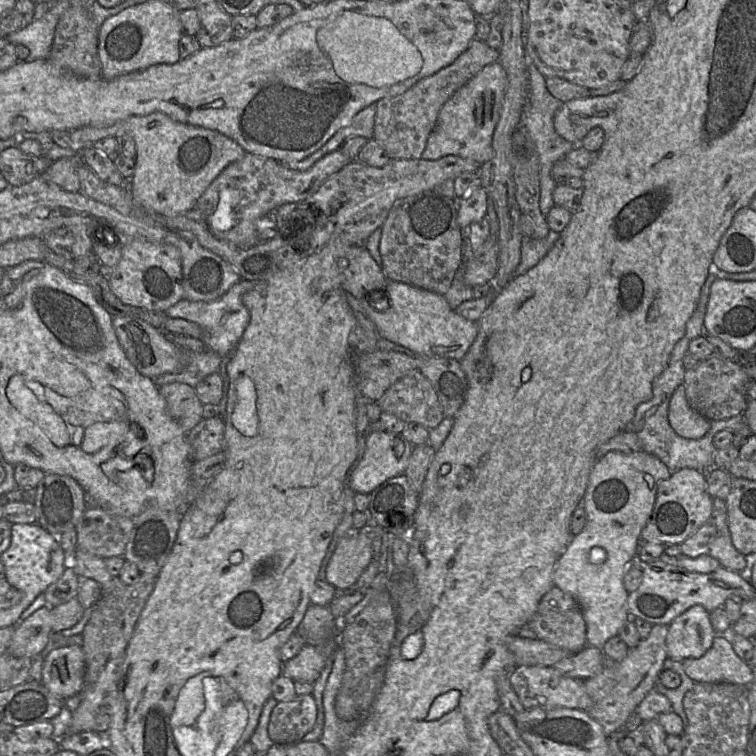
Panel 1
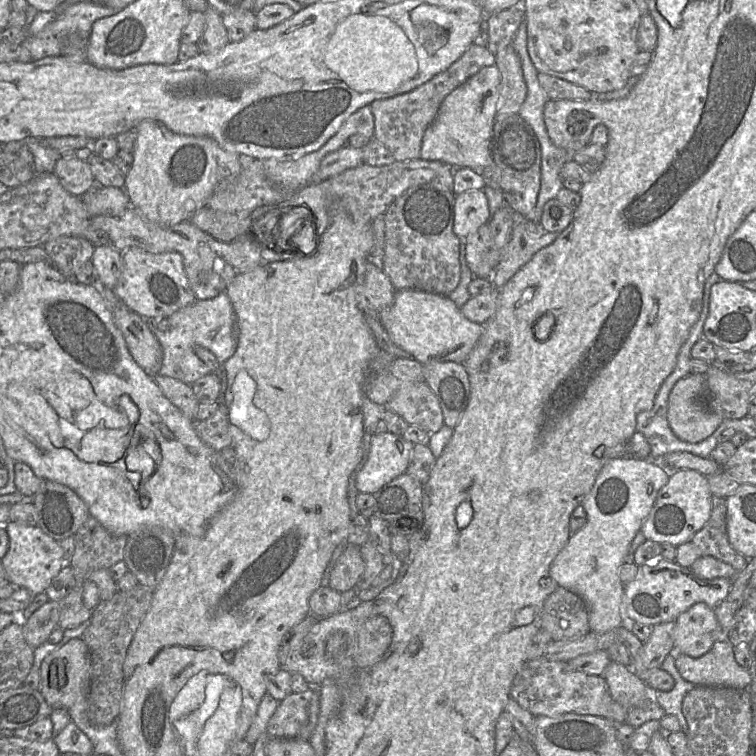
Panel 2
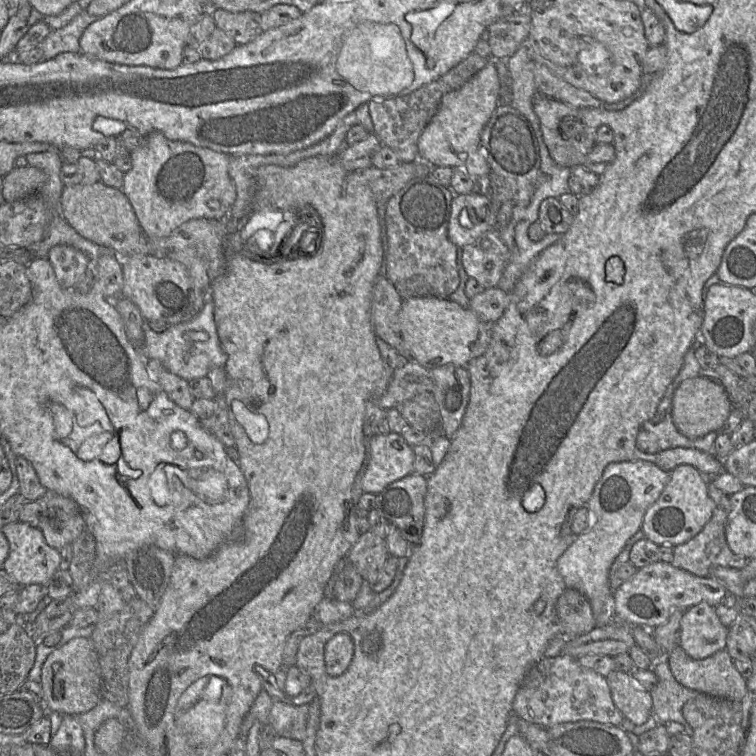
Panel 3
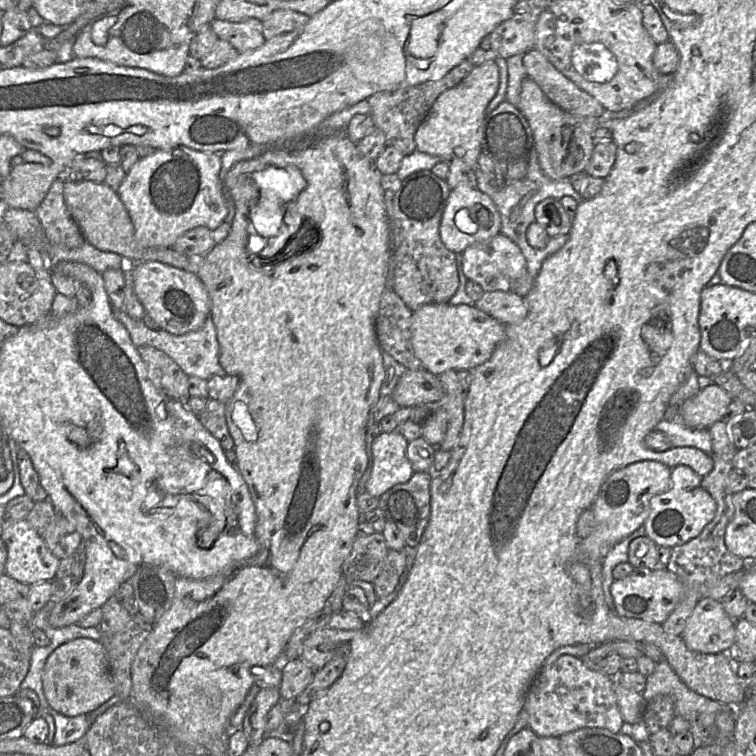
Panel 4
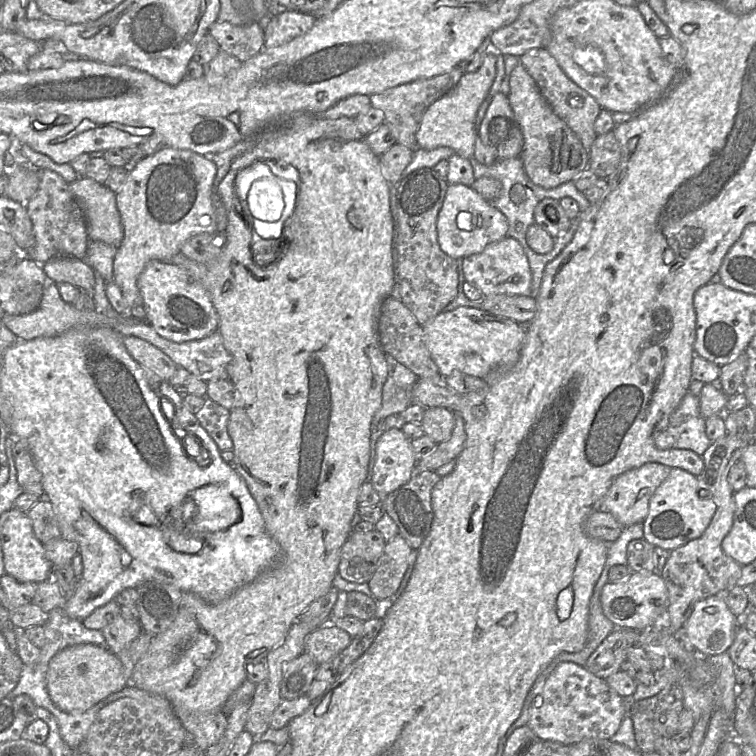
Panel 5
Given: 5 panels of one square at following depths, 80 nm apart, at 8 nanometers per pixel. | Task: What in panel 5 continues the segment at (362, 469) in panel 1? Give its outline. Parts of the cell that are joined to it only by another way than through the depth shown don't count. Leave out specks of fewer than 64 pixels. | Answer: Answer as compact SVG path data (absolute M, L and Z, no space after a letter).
M387 429L376 443L371 483L382 497L406 484L414 475L416 457L401 429Z

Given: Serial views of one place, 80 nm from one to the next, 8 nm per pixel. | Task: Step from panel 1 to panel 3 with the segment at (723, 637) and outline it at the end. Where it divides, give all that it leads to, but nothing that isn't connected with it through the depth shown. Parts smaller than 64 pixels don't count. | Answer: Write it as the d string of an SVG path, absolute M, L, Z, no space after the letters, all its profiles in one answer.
M680 645L668 654L668 662L676 680L683 686L713 697L742 701L747 694L747 680L740 674L727 649L703 659L691 658Z

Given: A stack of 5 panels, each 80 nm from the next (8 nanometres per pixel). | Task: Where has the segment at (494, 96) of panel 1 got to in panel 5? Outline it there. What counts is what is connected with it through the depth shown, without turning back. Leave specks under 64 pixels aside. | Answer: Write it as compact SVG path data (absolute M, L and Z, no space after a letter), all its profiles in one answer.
M495 51L486 53L477 71L464 74L449 92L427 108L416 132L417 148L432 150L449 147L468 160L474 157L474 143L478 136L475 118L495 79L497 55Z

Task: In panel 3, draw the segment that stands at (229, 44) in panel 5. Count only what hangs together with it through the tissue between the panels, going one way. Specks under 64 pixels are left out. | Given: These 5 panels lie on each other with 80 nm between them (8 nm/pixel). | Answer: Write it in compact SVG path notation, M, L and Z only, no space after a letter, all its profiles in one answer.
M213 9L211 14L216 27L226 32L236 45L247 44L262 33L261 16L258 13Z

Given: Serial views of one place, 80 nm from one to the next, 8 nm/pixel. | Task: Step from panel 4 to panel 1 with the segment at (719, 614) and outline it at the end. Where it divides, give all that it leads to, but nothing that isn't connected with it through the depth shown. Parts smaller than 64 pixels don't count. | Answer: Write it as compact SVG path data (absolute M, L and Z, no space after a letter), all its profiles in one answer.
M694 605L669 624L667 656L680 662L700 658L711 648L716 635L710 612L702 605Z

